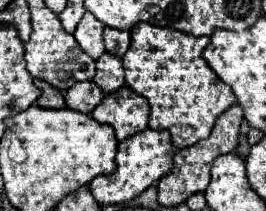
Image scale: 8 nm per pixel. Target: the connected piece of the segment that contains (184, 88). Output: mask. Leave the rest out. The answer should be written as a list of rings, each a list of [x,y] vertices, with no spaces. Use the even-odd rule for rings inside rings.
[[[138,23],[130,31],[130,35],[130,49],[122,57],[126,85],[148,99],[148,127],[158,131],[170,131],[172,143],[178,149],[190,147],[196,141],[206,139],[220,113],[236,103],[236,95],[232,93],[232,89],[216,77],[216,73],[202,57],[202,51],[210,43],[210,37],[194,37],[150,23]]]

